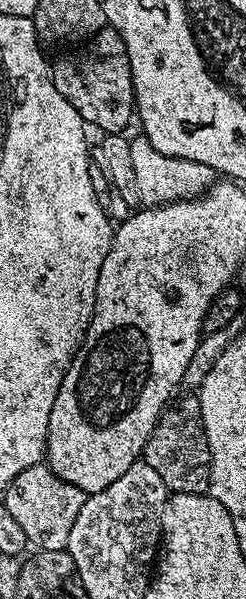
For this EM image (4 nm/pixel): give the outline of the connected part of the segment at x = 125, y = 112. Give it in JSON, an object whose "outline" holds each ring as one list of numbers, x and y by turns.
{"outline":[[107,24,81,49,79,54,70,54,53,63,56,88,60,96,64,96,64,100,76,108,87,127,94,129,95,126,102,130,103,135,121,134,127,129,125,126,136,118,134,77,128,60,128,48,114,27]]}

